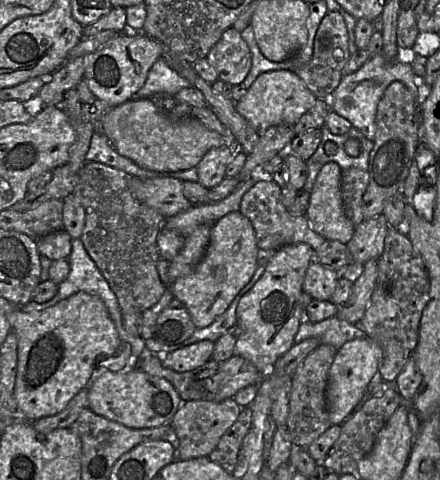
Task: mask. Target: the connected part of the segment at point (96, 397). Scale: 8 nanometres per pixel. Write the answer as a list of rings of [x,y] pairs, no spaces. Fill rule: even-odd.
[[[97,363],[94,377],[91,379],[90,383],[88,384],[88,408],[91,409],[97,415],[103,416],[109,420],[112,420],[114,422],[117,422],[129,428],[154,428],[165,424],[171,424],[174,415],[176,414],[177,410],[182,405],[182,403],[183,401],[181,400],[181,397],[179,396],[178,392],[168,380],[164,378],[152,376],[144,372],[137,366],[128,366],[122,369],[121,371],[112,372],[108,370],[98,369],[98,363]]]

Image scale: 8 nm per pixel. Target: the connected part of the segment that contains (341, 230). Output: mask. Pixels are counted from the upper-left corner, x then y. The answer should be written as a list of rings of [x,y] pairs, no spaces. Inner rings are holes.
[[[328,162],[321,168],[310,191],[305,215],[315,232],[346,245],[355,226],[344,210],[341,177],[342,169],[336,162]]]

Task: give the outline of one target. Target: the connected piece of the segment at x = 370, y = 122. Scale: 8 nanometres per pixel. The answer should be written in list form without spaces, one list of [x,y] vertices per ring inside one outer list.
[[[383,54],[371,56],[357,71],[342,77],[338,87],[330,98],[323,98],[330,110],[347,119],[354,128],[358,129],[367,139],[374,142],[376,133],[376,112],[378,103],[386,88],[393,81],[403,82],[422,104],[423,87],[413,72],[412,66],[400,58],[388,62]]]

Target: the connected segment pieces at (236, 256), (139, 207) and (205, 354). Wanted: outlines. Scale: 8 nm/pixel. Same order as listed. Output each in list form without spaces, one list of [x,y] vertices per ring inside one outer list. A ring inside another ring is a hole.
[[[240,211],[220,218],[211,229],[205,255],[193,272],[168,286],[173,296],[187,308],[194,325],[204,328],[223,314],[257,269],[258,245],[251,221]]]
[[[86,162],[78,172],[78,182],[70,194],[79,200],[86,213],[80,240],[117,296],[122,314],[144,312],[167,290],[157,270],[160,259],[157,236],[166,218],[133,196],[134,178],[103,163]]]
[[[202,340],[163,355],[157,355],[165,368],[176,372],[194,370],[212,359],[215,342]]]

